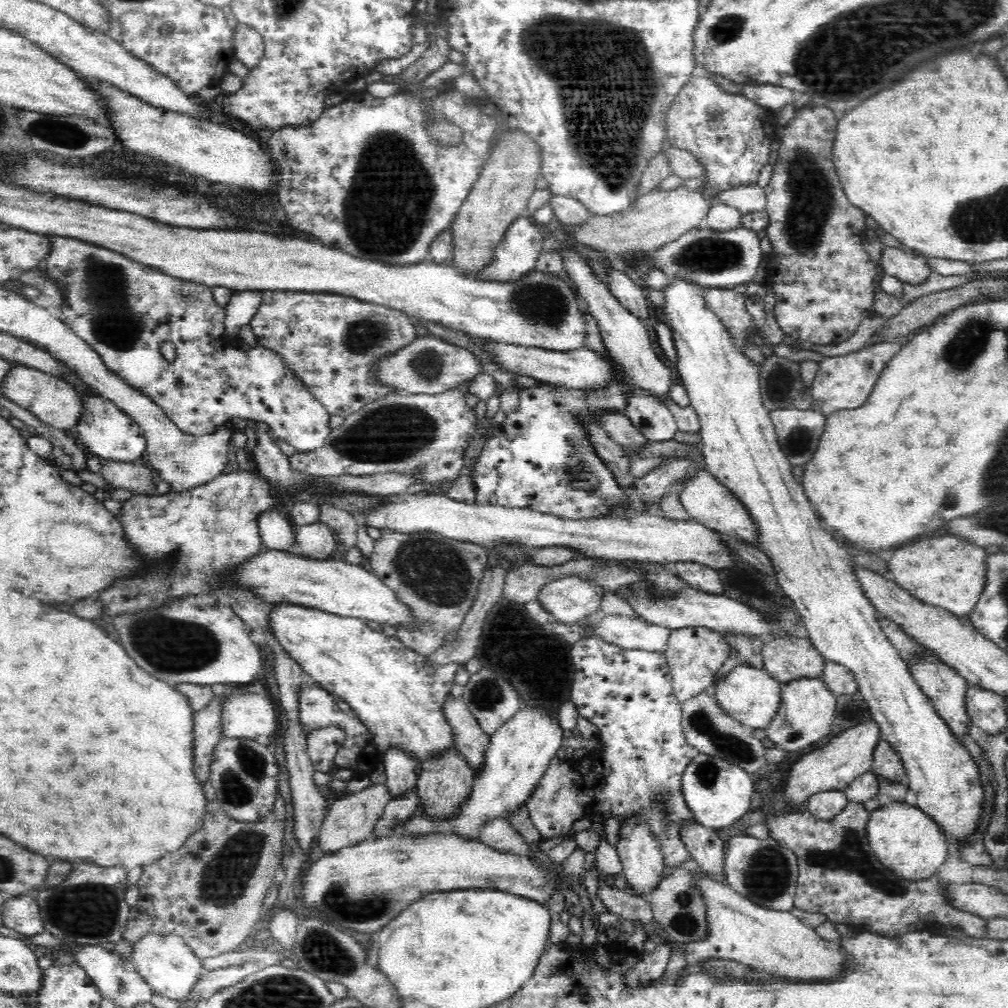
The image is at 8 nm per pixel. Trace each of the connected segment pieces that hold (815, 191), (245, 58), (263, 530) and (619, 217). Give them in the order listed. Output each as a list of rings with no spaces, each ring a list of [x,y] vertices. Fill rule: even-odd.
[[[808,105],[798,109],[798,112],[794,114],[794,118],[792,118],[780,132],[782,139],[776,144],[774,160],[772,162],[773,172],[769,184],[764,188],[766,195],[765,209],[770,222],[766,228],[766,237],[771,242],[772,251],[764,263],[766,278],[762,282],[762,286],[764,286],[764,288],[771,286],[775,293],[776,304],[773,309],[774,319],[778,321],[778,325],[780,325],[780,328],[784,330],[786,334],[794,336],[797,340],[823,345],[838,344],[839,342],[848,340],[848,338],[858,330],[858,326],[862,324],[862,320],[866,320],[866,318],[870,318],[875,314],[874,294],[876,294],[876,292],[874,292],[874,278],[876,278],[877,263],[872,261],[872,258],[864,249],[862,241],[860,241],[862,234],[869,231],[865,224],[867,214],[863,212],[862,209],[850,204],[838,180],[838,173],[835,172],[835,165],[834,162],[832,162],[832,144],[834,144],[836,127],[838,127],[836,116],[834,116],[834,112],[827,107]]]
[[[238,22],[233,32],[235,59],[250,69],[262,60],[264,41],[260,33],[251,26]]]
[[[270,509],[258,517],[259,533],[264,549],[295,550],[295,532],[290,520],[280,509]]]
[[[680,186],[668,191],[656,190],[638,196],[634,204],[622,212],[609,215],[593,214],[593,218],[590,218],[588,223],[584,223],[582,228],[570,228],[570,232],[576,242],[588,244],[603,252],[618,255],[632,250],[654,252],[660,246],[696,229],[715,202],[715,200],[706,200],[702,193],[686,187]]]

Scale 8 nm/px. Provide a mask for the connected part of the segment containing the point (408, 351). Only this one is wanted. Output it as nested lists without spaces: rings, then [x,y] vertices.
[[[434,335],[414,339],[412,344],[400,348],[389,358],[378,360],[376,365],[371,373],[376,381],[396,389],[396,392],[410,394],[440,394],[456,386],[465,385],[485,373],[484,363],[478,361],[474,353],[448,344]]]

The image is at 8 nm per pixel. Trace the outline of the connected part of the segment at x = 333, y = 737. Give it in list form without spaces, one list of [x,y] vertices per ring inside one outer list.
[[[336,725],[312,730],[306,735],[306,751],[318,772],[334,769],[334,758],[346,740],[346,731]]]

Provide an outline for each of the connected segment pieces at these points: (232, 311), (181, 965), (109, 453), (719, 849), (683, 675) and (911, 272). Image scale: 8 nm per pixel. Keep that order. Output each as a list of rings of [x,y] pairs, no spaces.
[[[233,291],[225,306],[225,329],[232,339],[238,339],[241,326],[248,324],[260,306],[262,291]]]
[[[151,931],[143,935],[132,945],[130,960],[135,965],[135,970],[158,996],[165,996],[172,1000],[190,996],[194,984],[200,980],[204,972],[203,961],[194,954],[185,939],[176,934],[154,934]]]
[[[95,391],[94,393],[95,395],[80,394],[82,418],[78,418],[78,424],[74,428],[77,437],[84,442],[89,451],[96,454],[101,460],[118,462],[140,460],[142,453],[147,450],[147,440],[143,436],[144,431],[141,426],[110,399],[99,396]]]
[[[702,823],[686,825],[681,830],[682,842],[690,852],[691,858],[716,881],[725,880],[724,840],[718,837],[716,829],[710,829]]]
[[[703,626],[671,630],[667,643],[666,660],[673,678],[674,696],[682,704],[702,691],[710,691],[714,679],[732,652],[725,636]]]
[[[885,246],[879,265],[886,275],[894,275],[902,282],[922,284],[930,276],[931,270],[924,255],[914,255],[904,248]]]

